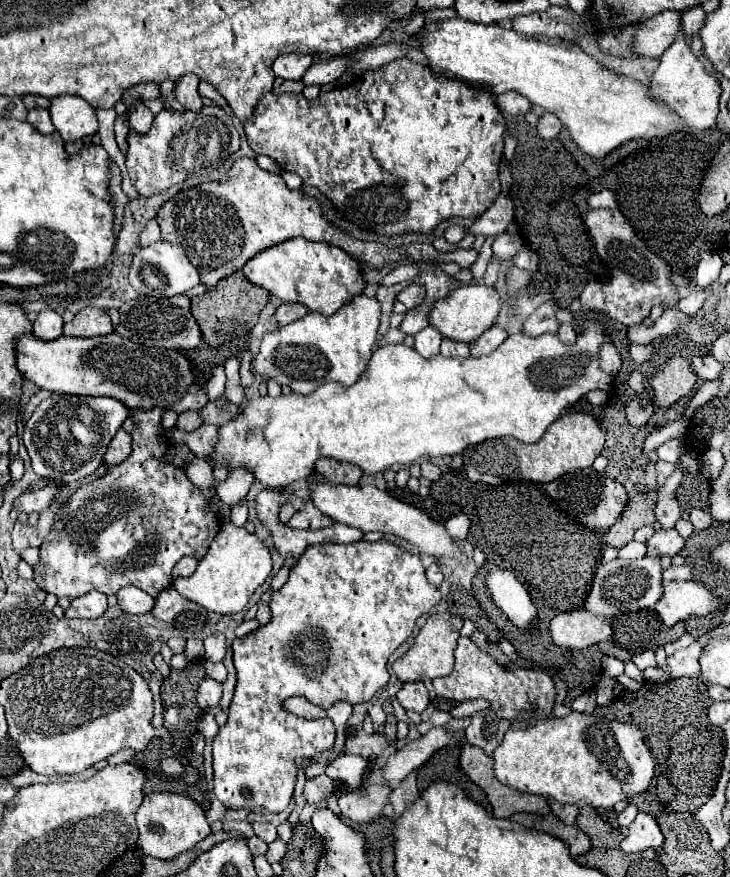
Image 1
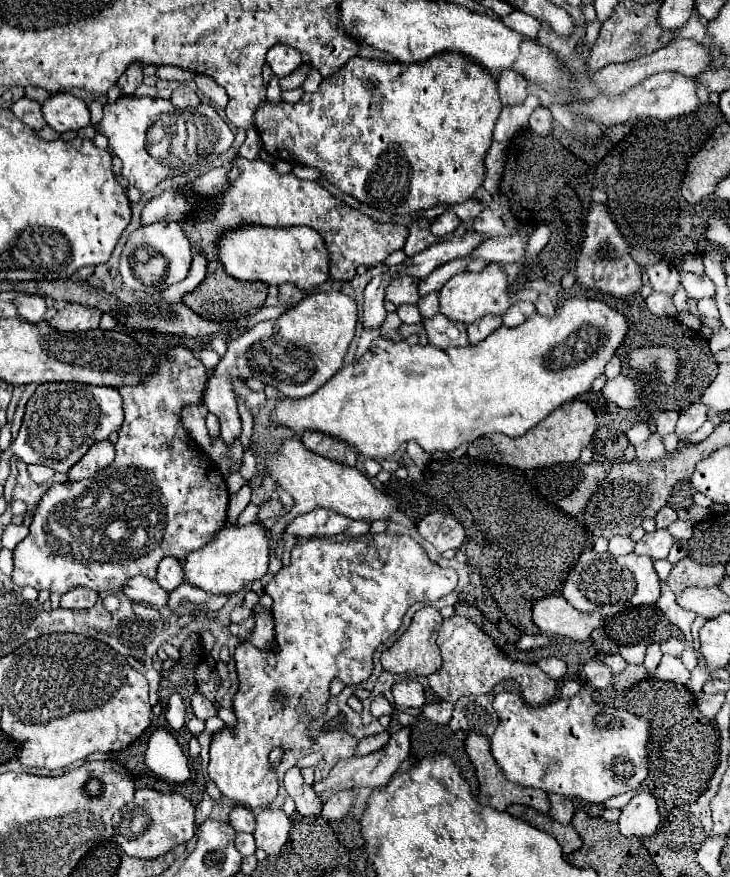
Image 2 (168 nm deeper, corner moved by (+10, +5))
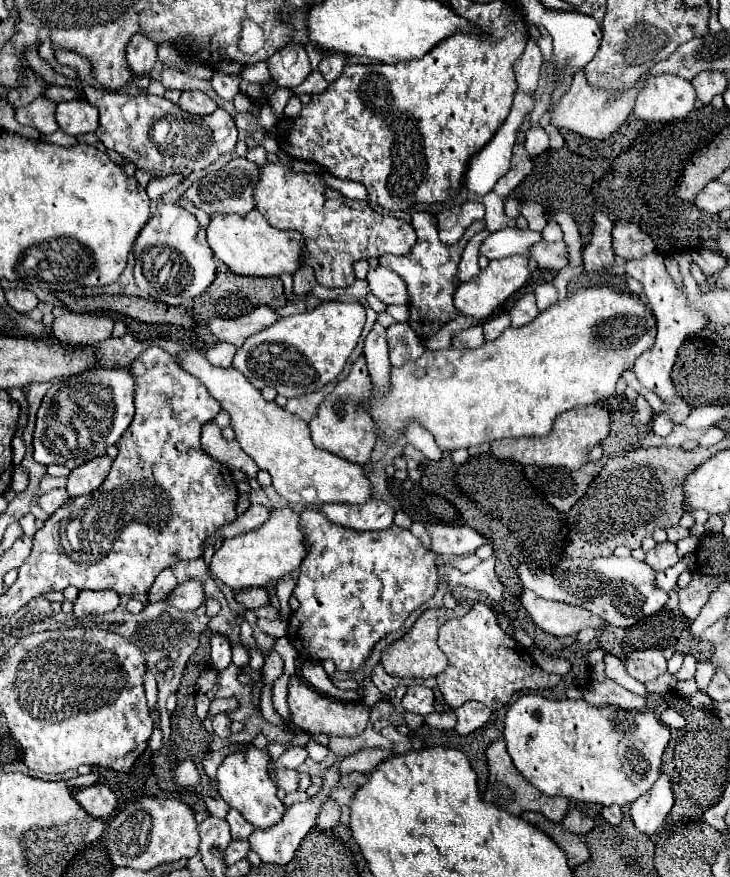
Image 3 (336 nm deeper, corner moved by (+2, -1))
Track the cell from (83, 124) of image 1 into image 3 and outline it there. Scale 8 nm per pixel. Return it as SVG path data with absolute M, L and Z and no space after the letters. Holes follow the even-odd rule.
M86 100L60 102L56 110L56 120L66 134L78 136L86 132L96 132L98 128L98 108Z

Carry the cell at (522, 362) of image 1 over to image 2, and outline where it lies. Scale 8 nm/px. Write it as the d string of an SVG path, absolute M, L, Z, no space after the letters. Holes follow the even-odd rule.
M570 298L554 318L534 314L522 326L500 326L486 342L464 348L438 350L436 346L410 346L388 338L376 338L360 362L352 362L338 370L330 382L306 398L282 396L270 414L270 422L290 428L298 438L304 432L320 432L346 442L366 458L390 458L396 450L414 440L426 452L452 452L478 436L502 432L506 436L522 436L554 412L564 402L590 390L596 376L604 372L606 362L614 356L628 330L626 318L600 300Z

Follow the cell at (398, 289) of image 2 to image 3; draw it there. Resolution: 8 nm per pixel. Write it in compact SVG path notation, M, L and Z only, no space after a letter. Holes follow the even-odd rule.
M384 266L370 268L366 274L366 282L370 292L384 304L408 304L406 284L400 280L396 272L390 272Z

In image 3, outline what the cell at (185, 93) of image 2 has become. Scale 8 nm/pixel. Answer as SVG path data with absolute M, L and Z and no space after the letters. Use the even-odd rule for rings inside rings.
M182 92L178 106L190 114L212 114L218 106L204 92Z

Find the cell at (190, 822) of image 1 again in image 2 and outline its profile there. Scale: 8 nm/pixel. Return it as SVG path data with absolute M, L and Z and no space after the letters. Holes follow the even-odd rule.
M136 790L134 800L114 814L114 836L118 846L134 858L152 860L178 844L186 844L196 834L194 806L180 794L162 794L156 790Z

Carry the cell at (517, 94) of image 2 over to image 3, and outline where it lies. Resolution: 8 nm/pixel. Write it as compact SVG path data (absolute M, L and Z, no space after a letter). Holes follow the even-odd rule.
M528 40L524 54L520 56L520 60L516 62L516 82L518 82L518 90L522 92L532 92L538 88L538 80L540 80L540 66L542 66L542 52L536 44L536 40Z

